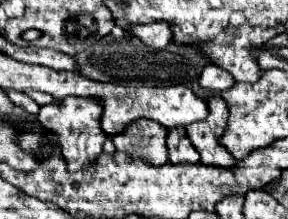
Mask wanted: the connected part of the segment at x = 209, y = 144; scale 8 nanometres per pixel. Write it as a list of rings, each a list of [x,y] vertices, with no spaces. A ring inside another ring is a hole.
[[[216,95],[208,99],[208,117],[202,119],[200,123],[190,123],[186,127],[188,137],[196,147],[196,151],[200,153],[204,165],[228,167],[236,163],[236,159],[232,159],[232,155],[228,155],[228,151],[224,151],[224,147],[218,143],[220,135],[224,133],[226,119],[228,119],[228,105],[224,103],[222,97]]]

